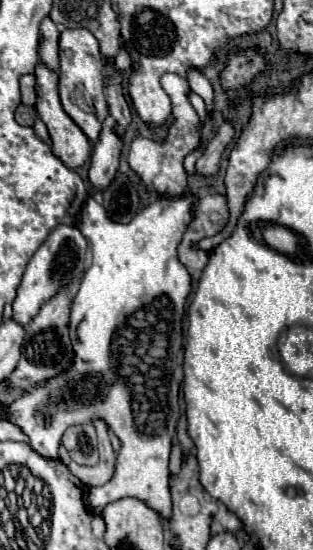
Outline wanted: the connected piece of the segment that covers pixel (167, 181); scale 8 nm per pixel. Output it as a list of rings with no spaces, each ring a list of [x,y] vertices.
[[[163,74],[161,76],[163,90],[167,92],[167,96],[171,98],[171,104],[173,104],[173,110],[171,110],[173,122],[169,124],[167,138],[163,142],[155,142],[155,140],[137,136],[131,142],[129,156],[127,156],[131,170],[141,178],[145,188],[149,192],[157,192],[163,198],[181,198],[183,194],[189,191],[186,173],[183,170],[183,158],[187,154],[191,154],[201,142],[201,128],[203,126],[199,124],[199,116],[197,116],[197,112],[193,110],[193,106],[189,104],[188,98],[186,98],[186,81],[186,78],[179,76],[179,74]]]

